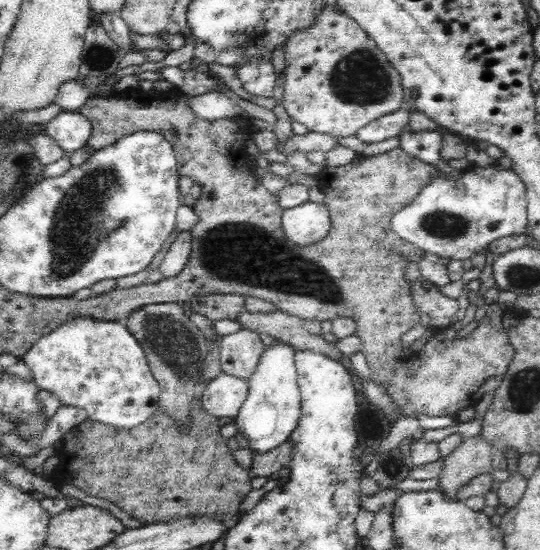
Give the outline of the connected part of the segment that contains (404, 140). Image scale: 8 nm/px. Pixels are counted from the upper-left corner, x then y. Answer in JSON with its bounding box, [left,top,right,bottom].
[396,123,443,168]

